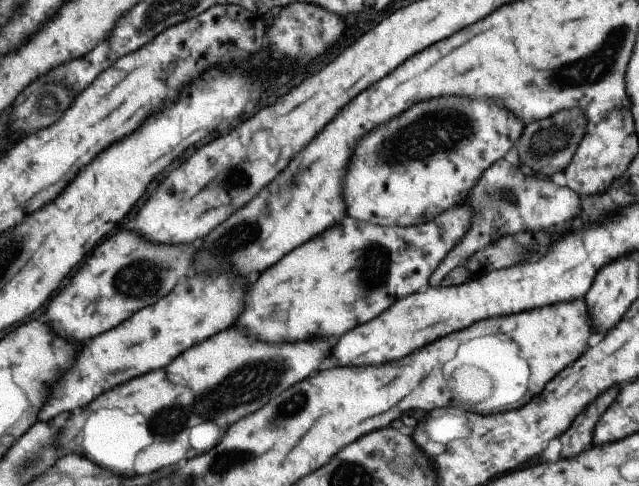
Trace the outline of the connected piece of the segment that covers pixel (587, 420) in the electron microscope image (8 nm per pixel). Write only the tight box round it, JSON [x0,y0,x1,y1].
[559,386,619,458]

